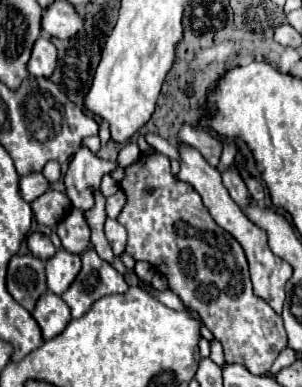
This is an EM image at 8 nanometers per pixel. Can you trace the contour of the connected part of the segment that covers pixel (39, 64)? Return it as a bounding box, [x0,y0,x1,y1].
[28,37,58,77]

